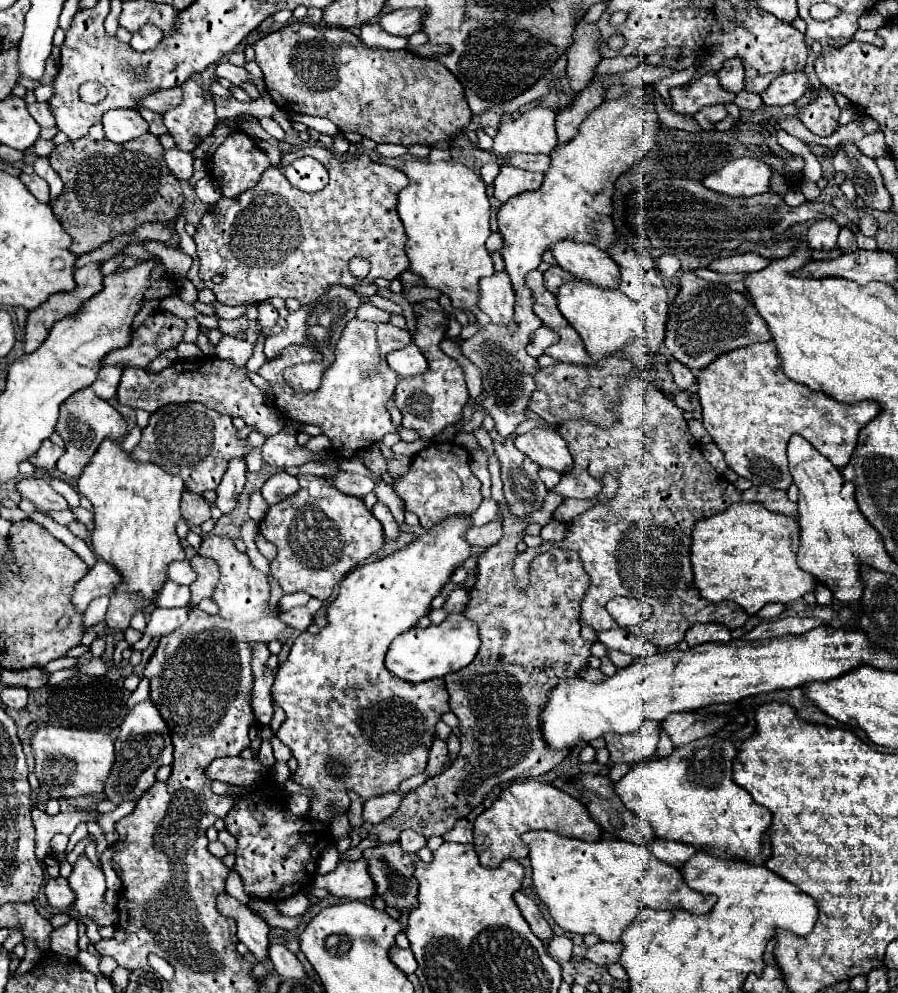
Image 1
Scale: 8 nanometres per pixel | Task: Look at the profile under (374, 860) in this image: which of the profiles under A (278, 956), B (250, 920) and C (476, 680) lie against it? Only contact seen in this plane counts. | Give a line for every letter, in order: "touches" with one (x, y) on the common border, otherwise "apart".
A: apart
B: apart
C: touches (376, 845)

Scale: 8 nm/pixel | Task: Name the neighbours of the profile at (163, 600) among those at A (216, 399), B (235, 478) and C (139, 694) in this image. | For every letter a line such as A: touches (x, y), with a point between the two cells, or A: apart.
A: apart
B: apart
C: apart

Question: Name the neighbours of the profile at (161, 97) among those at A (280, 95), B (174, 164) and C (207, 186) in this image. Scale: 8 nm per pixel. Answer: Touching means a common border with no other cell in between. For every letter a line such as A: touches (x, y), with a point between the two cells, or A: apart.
A: apart
B: apart
C: apart

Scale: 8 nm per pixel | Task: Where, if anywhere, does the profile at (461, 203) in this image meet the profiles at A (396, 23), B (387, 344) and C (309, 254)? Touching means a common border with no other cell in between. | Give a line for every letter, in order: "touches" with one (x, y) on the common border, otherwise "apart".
A: apart
B: apart
C: touches (400, 218)

